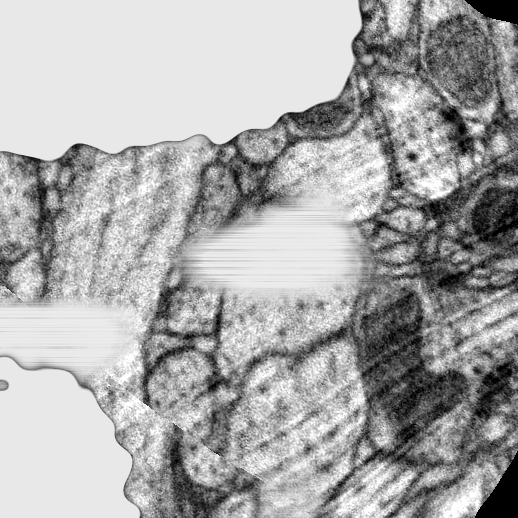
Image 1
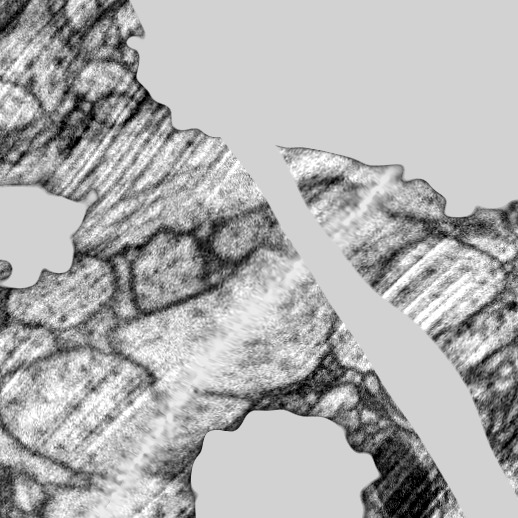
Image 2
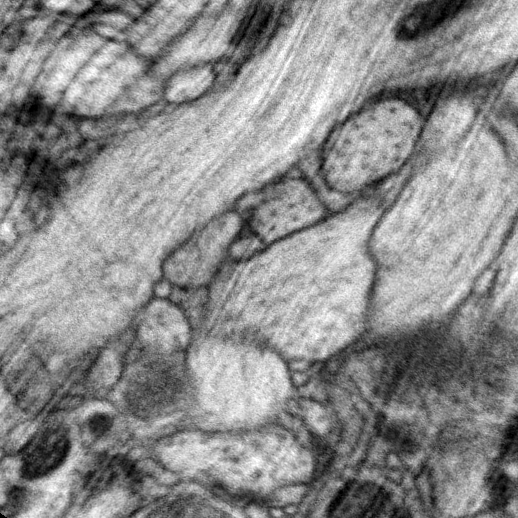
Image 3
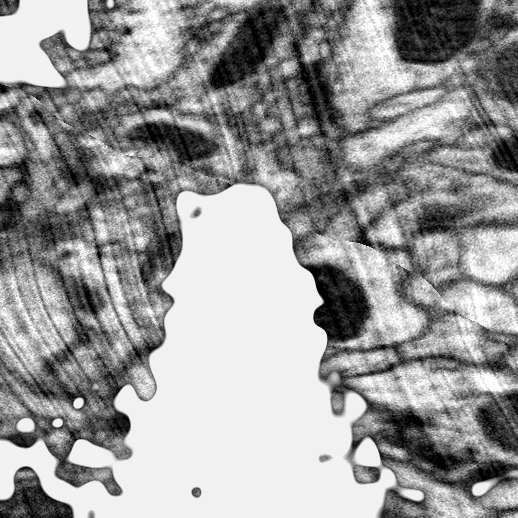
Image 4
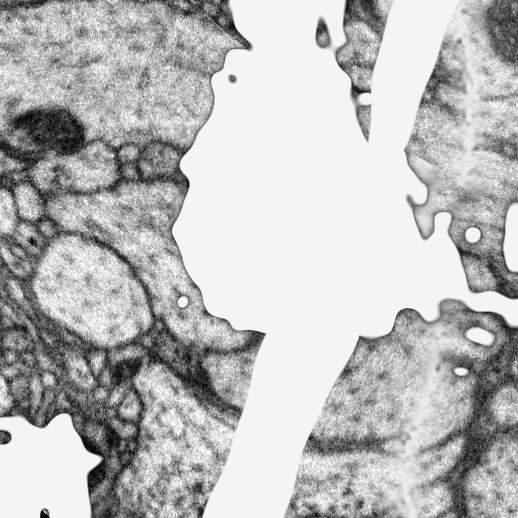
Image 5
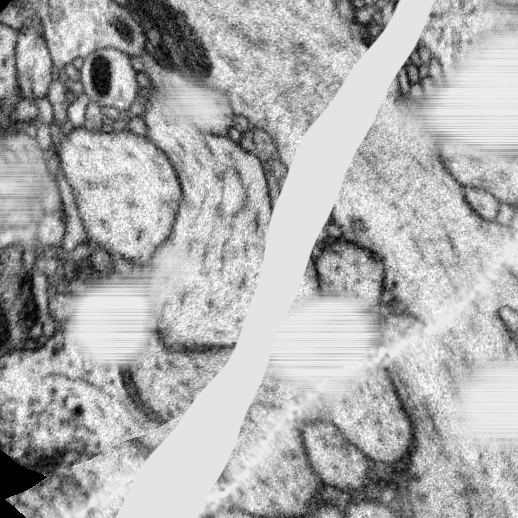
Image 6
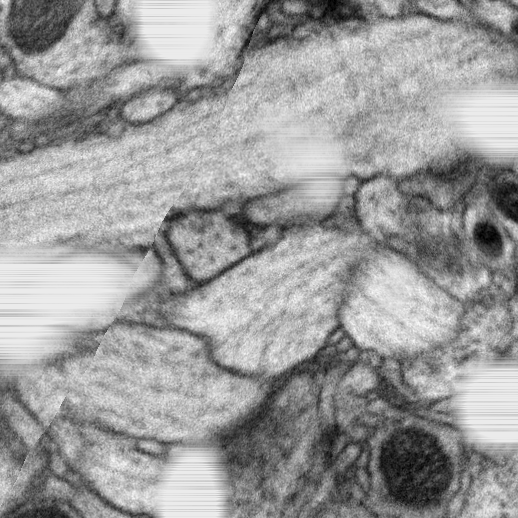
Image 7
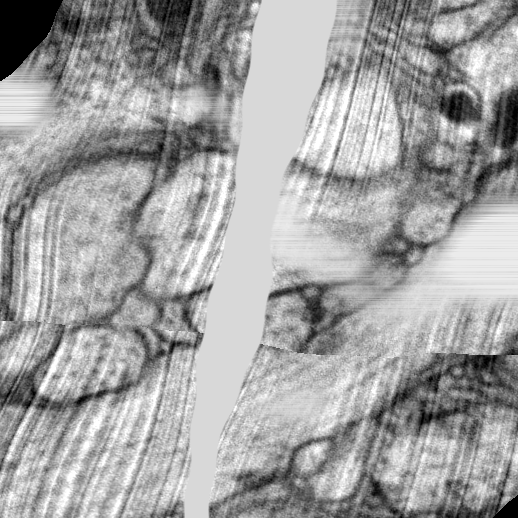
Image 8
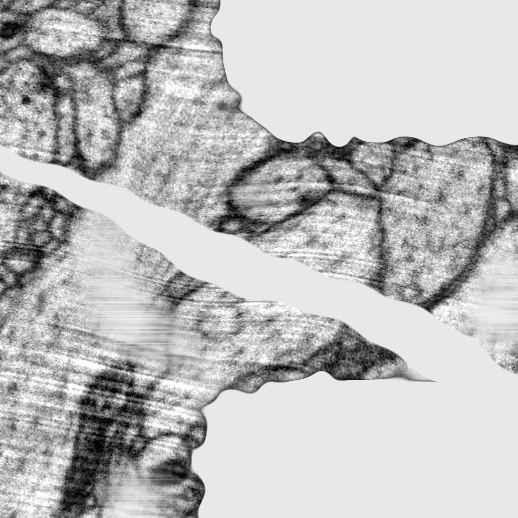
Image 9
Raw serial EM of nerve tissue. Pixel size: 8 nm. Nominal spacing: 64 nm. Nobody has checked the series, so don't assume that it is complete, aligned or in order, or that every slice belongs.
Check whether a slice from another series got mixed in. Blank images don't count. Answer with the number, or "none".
4

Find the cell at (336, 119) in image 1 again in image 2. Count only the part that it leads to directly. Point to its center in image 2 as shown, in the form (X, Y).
(488, 233)

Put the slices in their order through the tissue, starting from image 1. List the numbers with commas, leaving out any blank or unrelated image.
1, 3, 7, 2, 8, 5, 6, 9

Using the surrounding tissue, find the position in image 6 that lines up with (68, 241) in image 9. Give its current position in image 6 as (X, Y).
(400, 97)

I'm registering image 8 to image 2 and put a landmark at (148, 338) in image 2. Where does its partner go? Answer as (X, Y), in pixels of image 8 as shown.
(174, 279)

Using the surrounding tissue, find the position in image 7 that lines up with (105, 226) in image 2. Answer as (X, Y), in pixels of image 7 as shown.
(111, 221)

